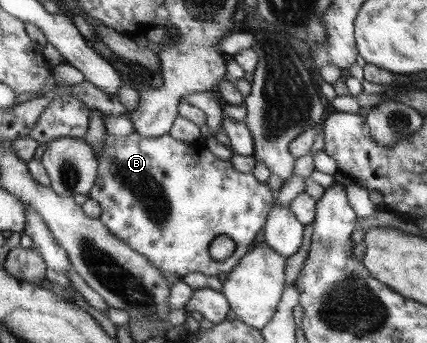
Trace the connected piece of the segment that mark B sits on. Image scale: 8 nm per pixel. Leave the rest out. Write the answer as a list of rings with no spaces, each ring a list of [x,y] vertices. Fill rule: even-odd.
[[[135,132],[125,137],[107,134],[103,147],[102,152],[94,150],[98,178],[88,195],[101,206],[102,212],[98,218],[118,238],[145,254],[162,272],[177,273],[180,279],[193,272],[212,276],[229,273],[247,253],[249,245],[265,225],[269,209],[272,209],[276,199],[267,183],[257,181],[252,173],[236,170],[231,161],[215,157],[202,140],[187,143],[169,134],[141,137]],[[223,234],[235,242],[236,248],[232,255],[218,261],[209,256],[209,244],[214,237]]]

